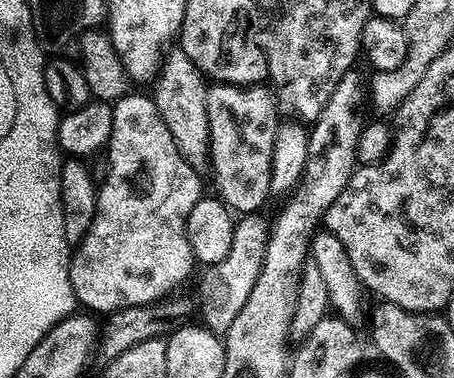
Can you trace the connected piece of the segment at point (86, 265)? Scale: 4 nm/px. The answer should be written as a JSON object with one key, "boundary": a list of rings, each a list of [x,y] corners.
{"boundary":[[[148,93],[125,94],[112,103],[112,108],[109,171],[99,182],[95,220],[91,220],[91,228],[87,228],[87,236],[83,236],[69,264],[72,297],[78,298],[86,311],[101,316],[128,306],[160,302],[184,287],[181,285],[195,267],[185,231],[187,216],[203,197],[202,175],[183,160]]]}

